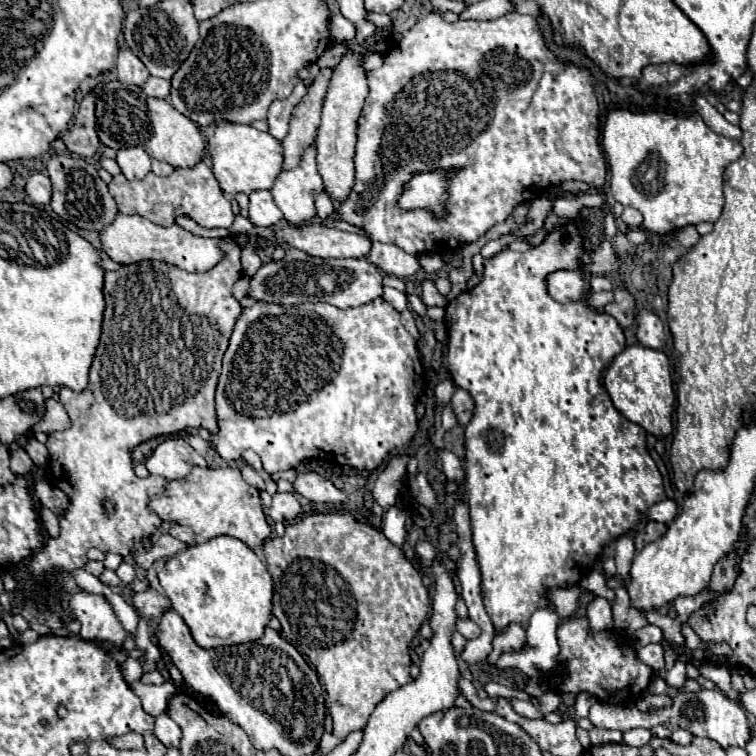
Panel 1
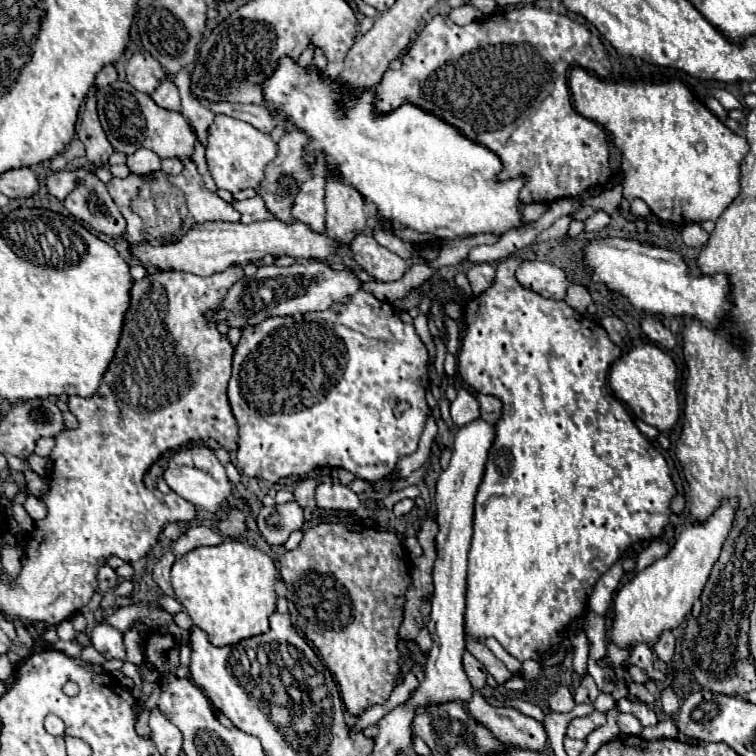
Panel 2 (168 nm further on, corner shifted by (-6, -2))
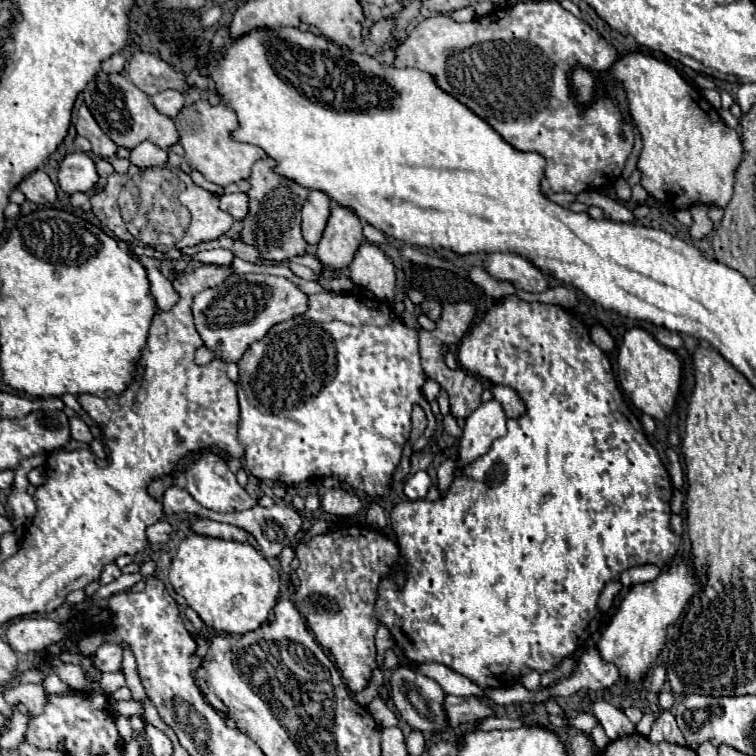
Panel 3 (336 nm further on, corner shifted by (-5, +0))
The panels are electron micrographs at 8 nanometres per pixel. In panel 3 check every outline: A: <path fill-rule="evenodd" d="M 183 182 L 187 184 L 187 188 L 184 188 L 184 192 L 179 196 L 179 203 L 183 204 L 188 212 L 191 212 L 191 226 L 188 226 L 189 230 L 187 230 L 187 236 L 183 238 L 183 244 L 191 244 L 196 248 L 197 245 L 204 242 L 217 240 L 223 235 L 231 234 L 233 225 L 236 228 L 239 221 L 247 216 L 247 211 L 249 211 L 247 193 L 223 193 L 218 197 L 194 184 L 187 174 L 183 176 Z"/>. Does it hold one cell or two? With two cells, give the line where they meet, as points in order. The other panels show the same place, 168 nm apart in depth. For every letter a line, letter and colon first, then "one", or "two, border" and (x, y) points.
A: two, border (220, 197), (218, 205), (238, 222)

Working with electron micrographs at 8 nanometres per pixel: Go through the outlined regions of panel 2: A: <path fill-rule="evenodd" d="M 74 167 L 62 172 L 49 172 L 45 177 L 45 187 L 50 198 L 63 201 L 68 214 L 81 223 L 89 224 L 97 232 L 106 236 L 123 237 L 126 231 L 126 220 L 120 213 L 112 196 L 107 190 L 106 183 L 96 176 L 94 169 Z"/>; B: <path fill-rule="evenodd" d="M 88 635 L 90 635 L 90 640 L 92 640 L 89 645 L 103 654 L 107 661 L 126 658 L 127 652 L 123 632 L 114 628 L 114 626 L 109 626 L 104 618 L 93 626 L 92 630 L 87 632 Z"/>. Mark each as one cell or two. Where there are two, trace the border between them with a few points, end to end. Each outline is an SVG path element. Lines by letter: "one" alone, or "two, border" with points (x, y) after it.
A: two, border (88, 169), (85, 175), (75, 183), (64, 200)
B: one

